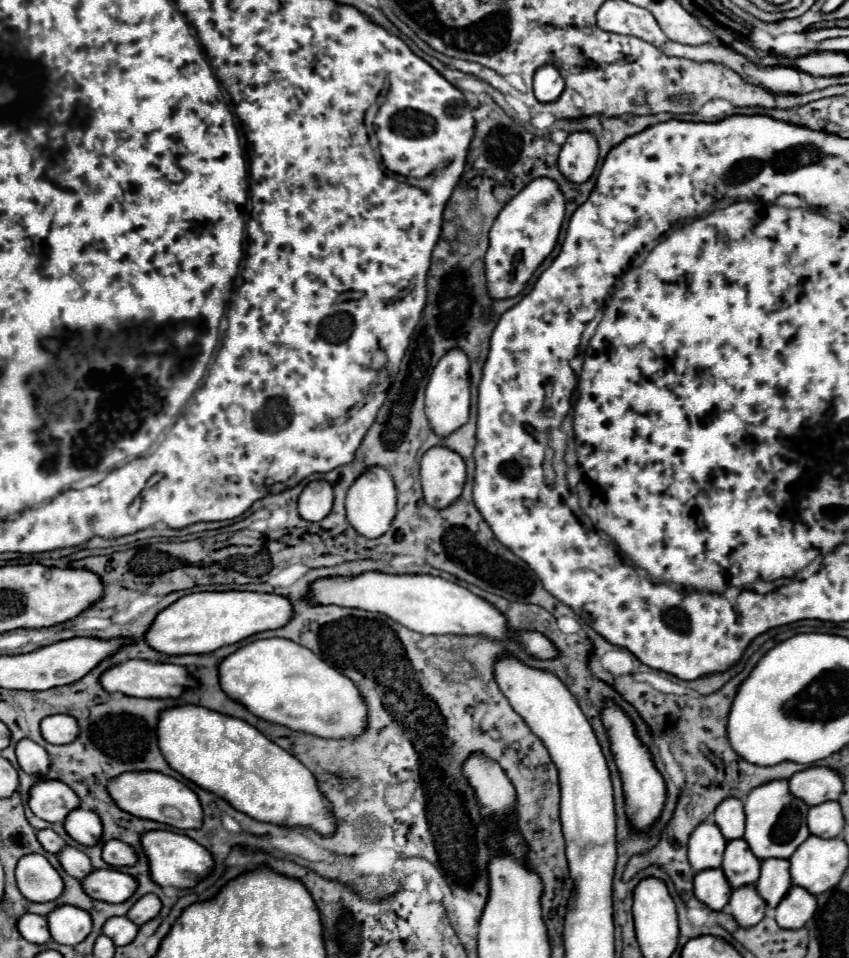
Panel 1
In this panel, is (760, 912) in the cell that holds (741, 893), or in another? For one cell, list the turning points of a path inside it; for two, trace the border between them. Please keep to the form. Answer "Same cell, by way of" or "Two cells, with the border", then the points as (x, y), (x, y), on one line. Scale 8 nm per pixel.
Same cell, by way of (754, 917)

